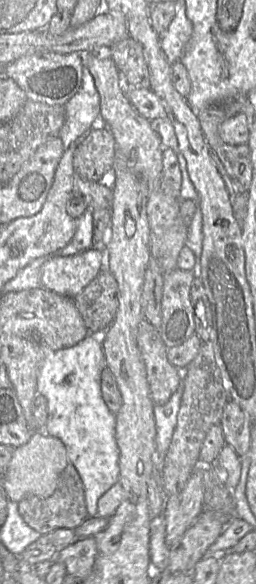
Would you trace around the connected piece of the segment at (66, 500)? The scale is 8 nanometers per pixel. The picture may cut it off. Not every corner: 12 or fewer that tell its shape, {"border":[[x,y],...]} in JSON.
{"border":[[68,462],[48,497],[18,503],[41,535],[75,529],[89,516],[84,486]]}

